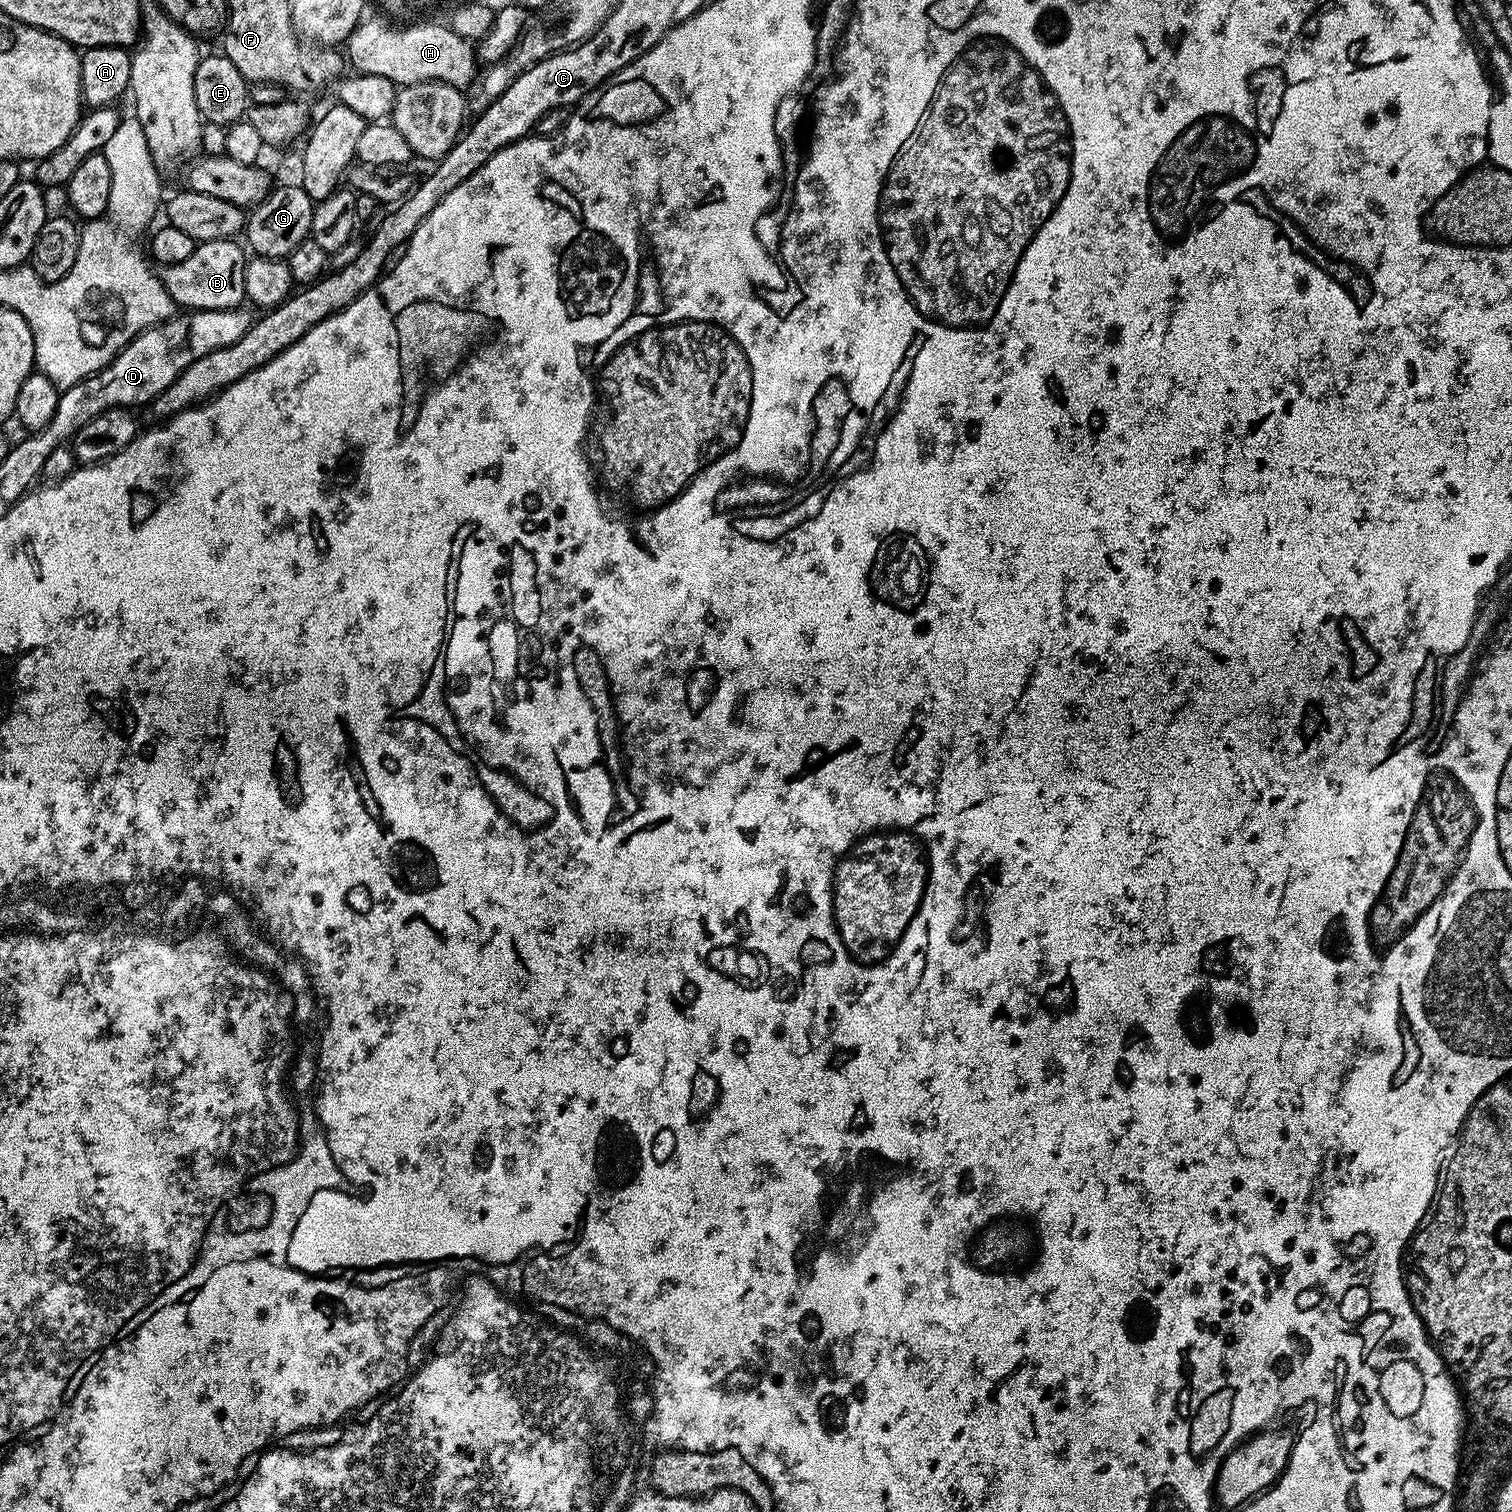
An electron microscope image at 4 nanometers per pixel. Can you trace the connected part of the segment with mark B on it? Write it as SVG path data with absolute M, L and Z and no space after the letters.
M227 238L197 243L194 254L182 262L165 264L158 275L170 294L173 305L180 310L201 312L215 308L238 308L245 303L244 266L246 248L239 239Z

